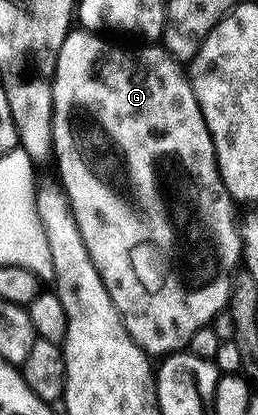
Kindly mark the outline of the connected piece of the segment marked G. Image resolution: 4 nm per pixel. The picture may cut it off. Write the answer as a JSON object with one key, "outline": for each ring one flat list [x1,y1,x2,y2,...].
{"outline":[[72,29,69,30,66,41,62,41,56,62,56,77,52,80,54,167,60,170,58,183,68,197,68,205,78,225,78,233,82,233,86,253,90,253,90,261,94,261,94,269,98,269,98,277,102,277,102,285,106,285,106,293,110,293,110,301,114,301,130,337,149,356,163,357,185,350,190,337,194,337,198,329,209,326,212,318,227,308,234,286,236,262,239,264,242,259,241,228,238,226,238,215,236,219,236,211,232,208,232,194,226,189,216,164,210,129,206,129,202,109,194,97,194,89,181,60,160,45,119,47,108,39,111,38,95,31]]}

